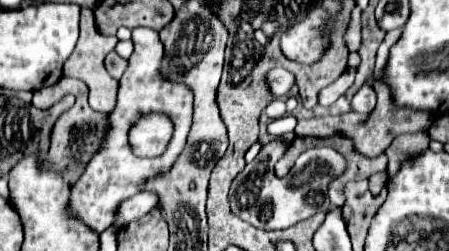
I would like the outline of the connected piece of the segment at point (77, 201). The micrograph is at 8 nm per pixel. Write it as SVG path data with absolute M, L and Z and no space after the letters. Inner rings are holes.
M135 28L133 30L133 44L135 50L129 58L129 66L125 74L119 80L117 90L117 106L109 114L109 126L103 136L101 146L89 160L85 172L71 188L71 210L81 218L87 226L91 226L97 232L107 230L115 224L117 208L121 202L129 200L131 196L143 192L145 184L149 180L155 180L157 176L169 172L173 164L177 162L179 154L183 152L187 144L187 136L193 122L193 92L183 82L171 82L161 72L161 60L163 60L163 42L159 38L159 32L151 28ZM147 112L163 112L173 118L175 134L173 142L169 144L169 150L161 158L137 158L129 150L127 132L133 122Z

